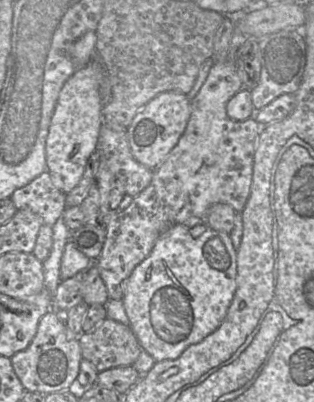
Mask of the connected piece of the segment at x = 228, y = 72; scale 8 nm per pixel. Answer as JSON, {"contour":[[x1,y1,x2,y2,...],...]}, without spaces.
{"contour":[[229,61,215,63,201,89,191,100,191,115,183,135,165,160,153,170,149,185,134,197,127,208,109,213,109,221,105,225,106,240,100,256,93,261,106,285,109,299,122,300,124,282,149,256,159,237,170,227,203,224,208,209,217,203,229,205,239,213,244,209,251,190,257,140,268,124,259,123,253,118,233,121,228,117,226,105,242,89,243,82]]}

